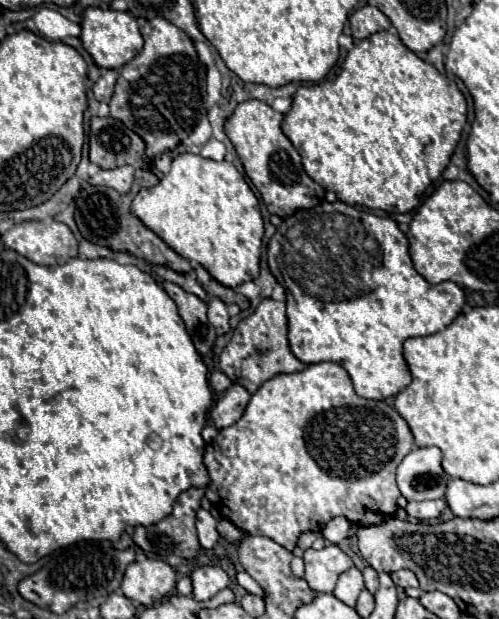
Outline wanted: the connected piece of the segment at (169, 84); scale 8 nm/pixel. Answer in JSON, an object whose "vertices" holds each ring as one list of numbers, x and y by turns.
{"vertices":[[149,19,141,27,141,35,145,47,121,69,109,109,111,117,123,121,131,131,145,139,145,155,157,159,163,153,173,151,203,119,207,111,207,75,191,39,167,19]]}

